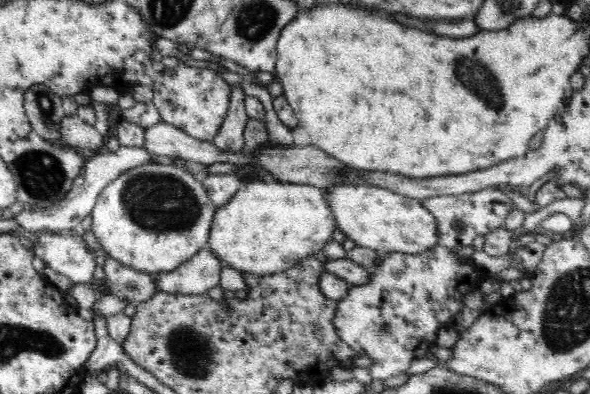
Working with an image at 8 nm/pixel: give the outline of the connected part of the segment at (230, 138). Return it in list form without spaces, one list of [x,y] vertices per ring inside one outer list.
[[[233,84],[228,86],[230,98],[224,124],[214,137],[213,143],[220,151],[242,152],[244,150],[244,131],[249,117],[244,106],[247,96],[244,90]]]

